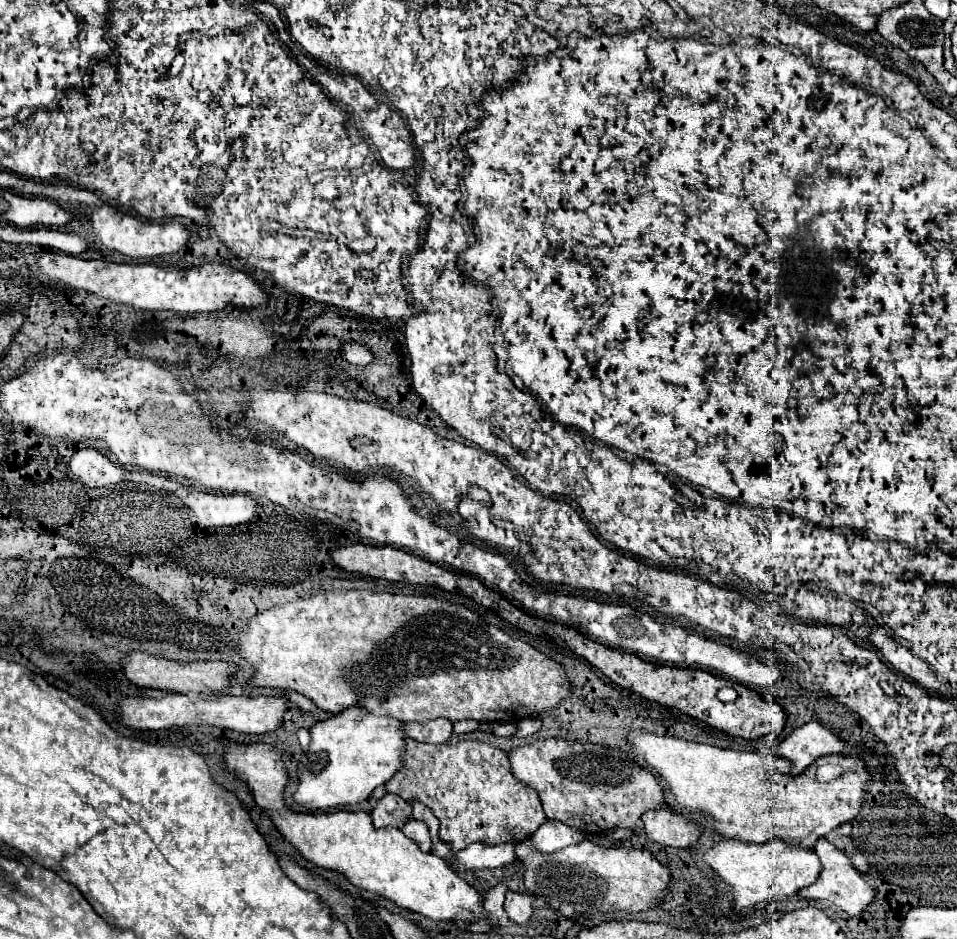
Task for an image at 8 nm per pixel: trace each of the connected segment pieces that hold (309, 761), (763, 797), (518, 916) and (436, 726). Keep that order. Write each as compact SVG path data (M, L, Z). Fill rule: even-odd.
M349 707L327 721L315 723L309 751L299 763L301 783L293 799L309 811L365 801L375 787L385 785L403 767L405 739L403 721L377 717L365 707Z
M809 721L781 741L779 753L785 757L781 759L763 753L731 751L691 741L687 743L683 739L659 737L653 733L629 735L637 753L641 753L643 759L667 781L677 803L687 811L709 815L713 819L713 827L725 839L767 843L769 839L779 837L803 847L813 847L817 839L827 837L835 827L853 821L865 801L867 785L871 781L867 765L857 755L845 755L845 745L837 747L837 743L833 743L837 739L839 735L833 731L821 727L817 721Z
M507 891L507 897L505 897L505 913L509 917L509 921L513 923L527 923L529 917L533 915L533 895L527 895L527 893L515 893L515 891Z
M443 717L433 719L433 721L423 721L423 723L415 721L415 723L405 723L405 731L415 741L443 745L453 735L453 723L449 719L443 719Z

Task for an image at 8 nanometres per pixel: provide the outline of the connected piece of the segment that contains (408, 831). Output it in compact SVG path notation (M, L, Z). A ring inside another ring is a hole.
M409 819L409 821L401 827L401 831L403 831L409 839L413 839L413 841L419 845L421 851L425 851L425 853L431 851L429 827L427 827L425 823L421 823L421 821L417 821L417 819Z

